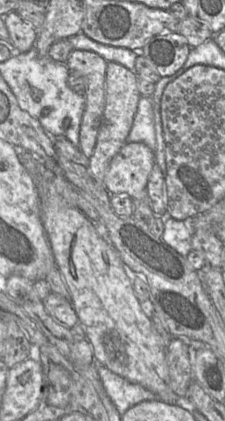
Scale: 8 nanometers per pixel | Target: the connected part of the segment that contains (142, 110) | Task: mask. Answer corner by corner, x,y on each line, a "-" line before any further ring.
141,96
132,128
126,138
126,143
142,142
154,152
156,149
156,132
152,97

